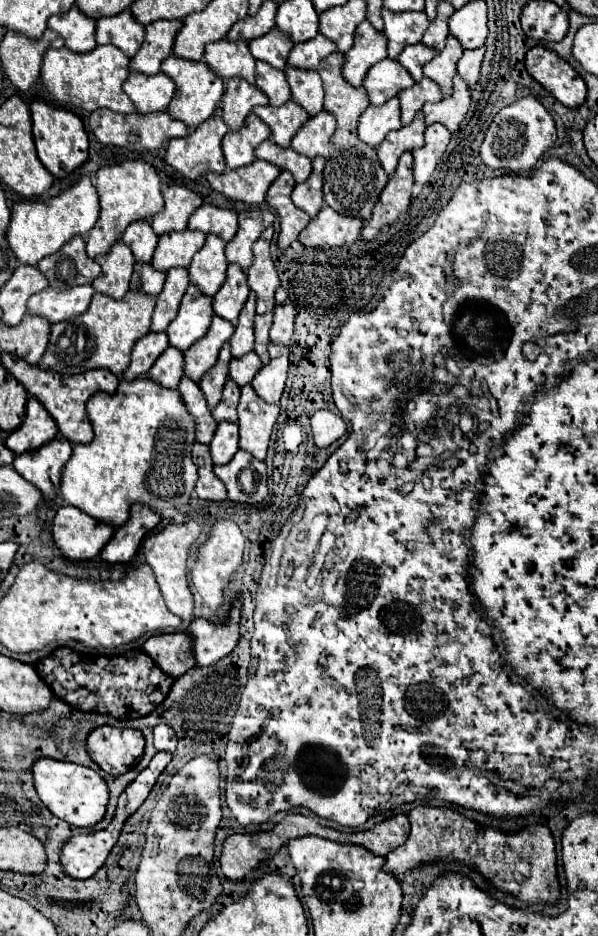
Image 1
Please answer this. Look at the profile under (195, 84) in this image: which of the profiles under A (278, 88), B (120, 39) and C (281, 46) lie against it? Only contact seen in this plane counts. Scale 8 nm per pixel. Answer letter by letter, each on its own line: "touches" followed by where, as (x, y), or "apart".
A: apart
B: apart
C: apart

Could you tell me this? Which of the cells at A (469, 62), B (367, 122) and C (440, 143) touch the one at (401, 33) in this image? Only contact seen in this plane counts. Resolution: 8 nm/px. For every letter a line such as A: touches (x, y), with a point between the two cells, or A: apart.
A: apart
B: apart
C: apart

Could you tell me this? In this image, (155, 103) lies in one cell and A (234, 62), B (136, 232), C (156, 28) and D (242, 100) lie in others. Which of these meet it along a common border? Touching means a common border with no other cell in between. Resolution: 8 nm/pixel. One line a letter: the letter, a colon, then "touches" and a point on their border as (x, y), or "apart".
A: apart
B: apart
C: touches (143, 73)
D: apart

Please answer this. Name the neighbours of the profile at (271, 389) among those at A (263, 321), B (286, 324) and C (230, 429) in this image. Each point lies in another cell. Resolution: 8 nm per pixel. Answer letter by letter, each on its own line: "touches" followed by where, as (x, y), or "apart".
A: touches (268, 354)
B: touches (279, 344)
C: apart

